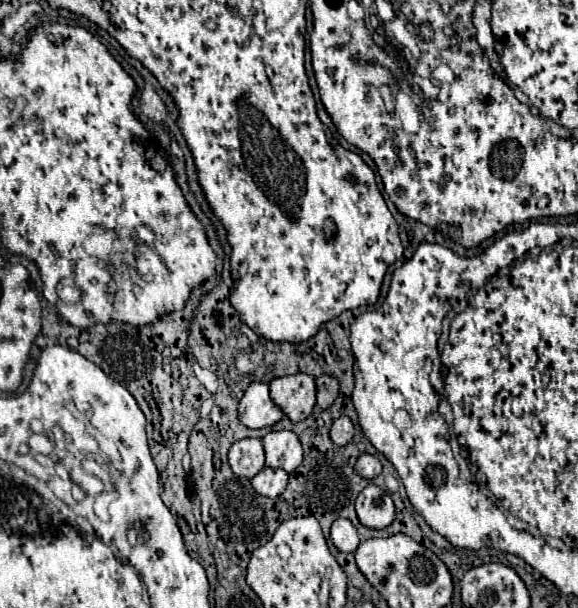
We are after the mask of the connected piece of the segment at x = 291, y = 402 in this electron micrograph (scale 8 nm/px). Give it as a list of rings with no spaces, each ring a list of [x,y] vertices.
[[[306,373],[278,377],[270,383],[270,395],[290,421],[304,421],[316,405],[314,377]]]

